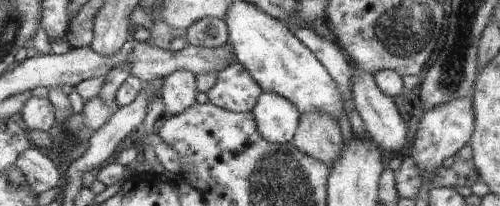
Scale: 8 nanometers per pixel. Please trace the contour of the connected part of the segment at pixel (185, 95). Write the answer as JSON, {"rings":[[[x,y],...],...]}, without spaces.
{"rings":[[[177,71],[164,79],[161,87],[164,110],[177,116],[196,105],[195,76],[187,71]]]}

